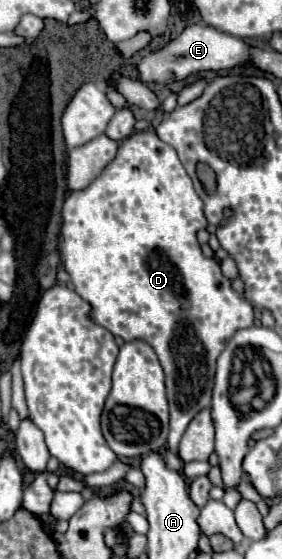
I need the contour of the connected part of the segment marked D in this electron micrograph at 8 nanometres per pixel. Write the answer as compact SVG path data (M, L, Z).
M136 131L130 137L126 137L120 147L116 157L104 167L104 171L100 173L100 177L96 177L96 181L92 181L86 189L82 191L70 191L64 207L62 207L62 229L60 229L60 253L62 253L62 261L64 261L64 269L70 275L70 281L74 285L74 291L90 303L92 311L90 311L90 319L96 325L102 325L104 329L108 329L110 333L114 333L116 337L122 337L124 341L132 341L132 339L142 339L148 345L152 345L152 349L156 351L160 365L164 367L164 375L166 375L166 391L168 391L168 403L170 403L170 435L168 435L168 451L170 451L170 459L168 459L168 467L172 469L180 469L180 463L174 463L178 459L178 443L188 427L188 423L198 415L200 409L208 407L212 401L212 385L214 385L214 369L216 369L216 359L222 353L226 341L238 331L238 329L246 329L254 325L254 311L250 301L236 293L230 287L230 279L226 279L222 275L220 263L214 257L208 258L202 255L200 243L196 233L205 229L208 225L206 217L204 217L204 203L200 201L198 193L194 191L192 179L188 177L186 169L182 167L176 149L172 149L170 145L166 145L164 141L160 141L156 137L154 131Z

